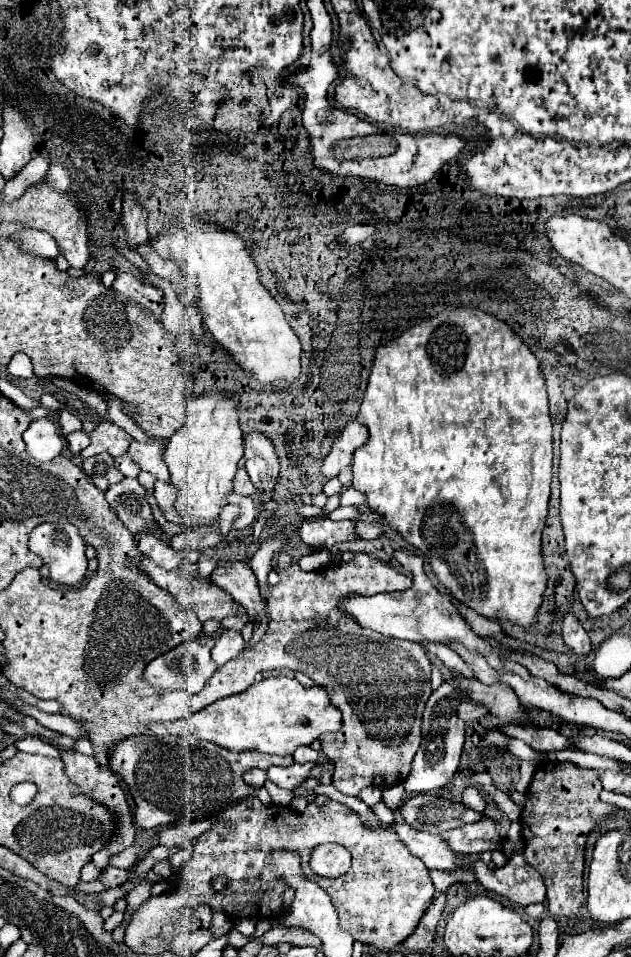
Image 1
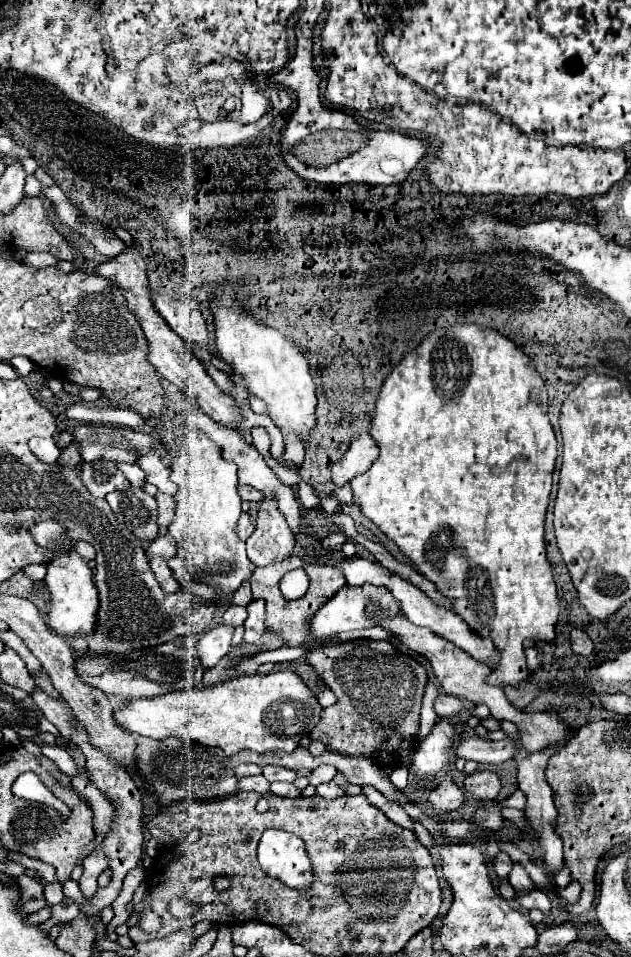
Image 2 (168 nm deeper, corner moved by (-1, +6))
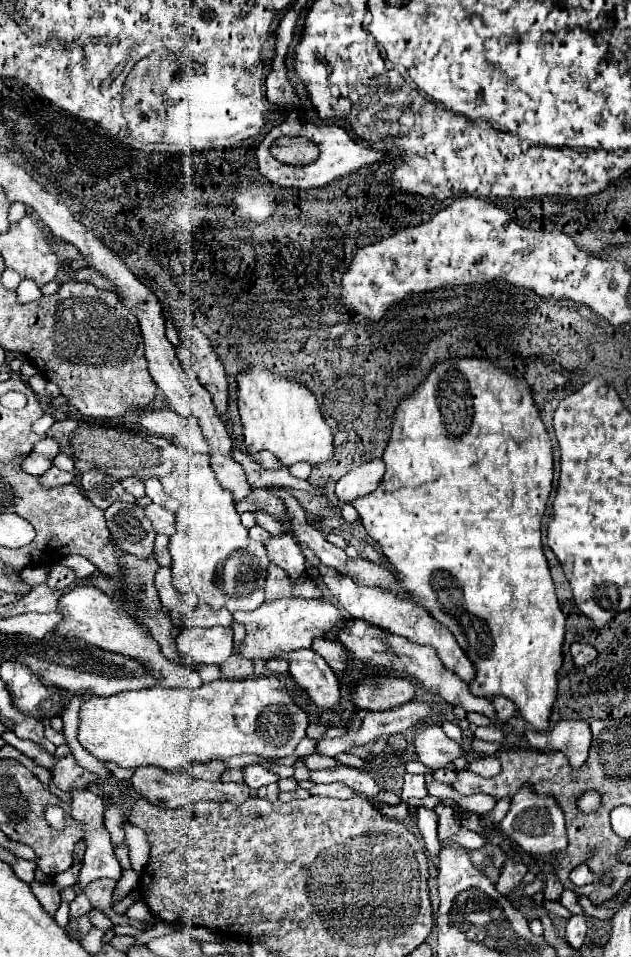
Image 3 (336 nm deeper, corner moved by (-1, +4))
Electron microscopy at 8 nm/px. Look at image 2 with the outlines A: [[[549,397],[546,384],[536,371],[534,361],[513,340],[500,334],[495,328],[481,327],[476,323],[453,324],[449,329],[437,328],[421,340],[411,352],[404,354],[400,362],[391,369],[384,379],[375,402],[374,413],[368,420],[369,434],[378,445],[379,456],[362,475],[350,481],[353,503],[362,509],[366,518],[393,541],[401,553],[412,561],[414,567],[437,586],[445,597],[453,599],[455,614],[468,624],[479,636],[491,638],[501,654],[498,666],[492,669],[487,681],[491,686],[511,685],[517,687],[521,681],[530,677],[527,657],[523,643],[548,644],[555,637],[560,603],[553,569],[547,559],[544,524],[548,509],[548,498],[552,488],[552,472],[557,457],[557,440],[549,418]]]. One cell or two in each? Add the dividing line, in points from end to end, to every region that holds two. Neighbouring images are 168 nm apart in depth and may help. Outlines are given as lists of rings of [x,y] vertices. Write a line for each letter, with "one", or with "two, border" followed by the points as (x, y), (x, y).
A: one

